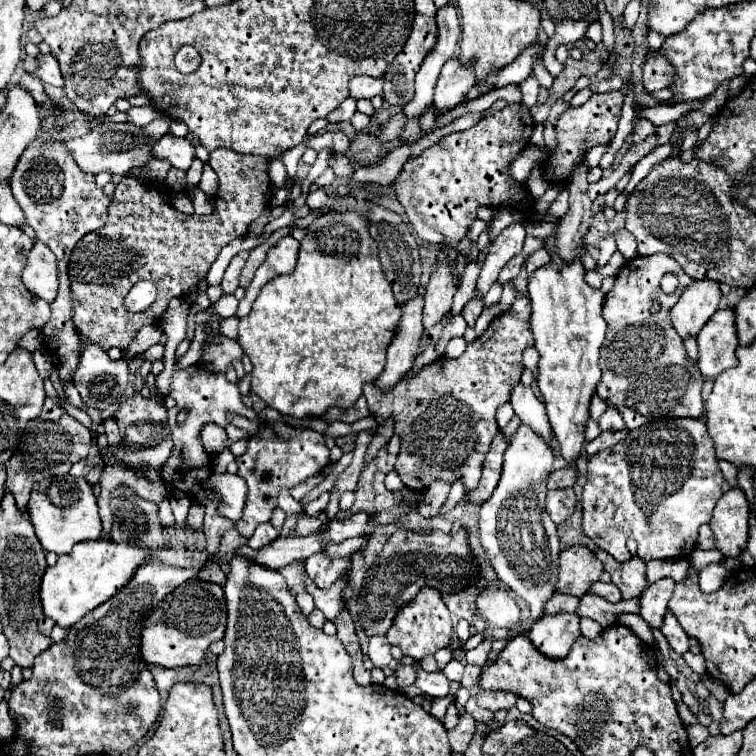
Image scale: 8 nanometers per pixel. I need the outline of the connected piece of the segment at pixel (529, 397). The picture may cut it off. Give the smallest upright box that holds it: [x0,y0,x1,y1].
[509,383,553,443]

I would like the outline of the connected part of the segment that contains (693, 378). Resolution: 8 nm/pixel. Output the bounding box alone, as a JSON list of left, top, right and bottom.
[597,255,705,429]

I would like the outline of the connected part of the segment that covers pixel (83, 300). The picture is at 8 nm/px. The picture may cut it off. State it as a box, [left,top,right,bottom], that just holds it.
[69,149,269,351]

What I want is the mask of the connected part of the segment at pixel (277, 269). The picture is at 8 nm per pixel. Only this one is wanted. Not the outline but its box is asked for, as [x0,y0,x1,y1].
[235,235,299,317]

